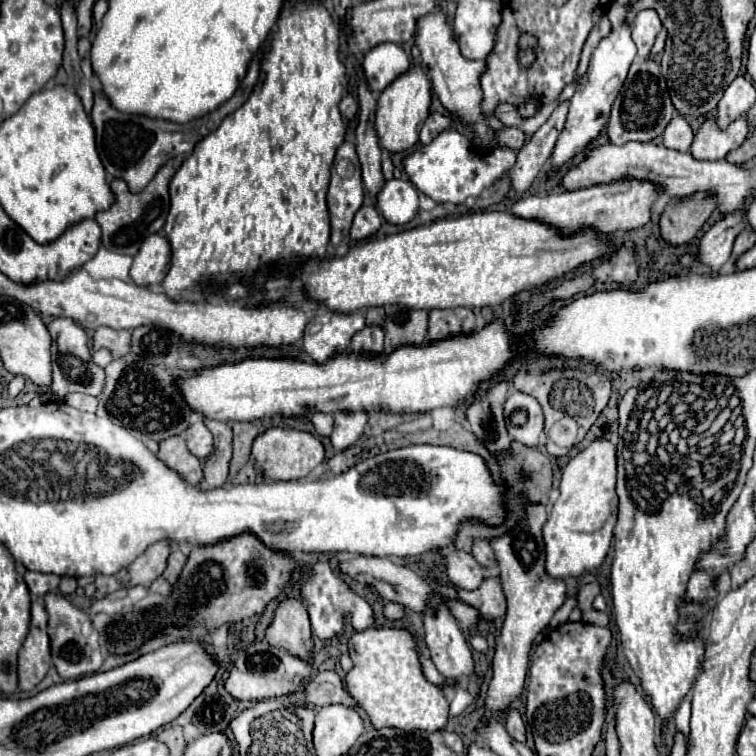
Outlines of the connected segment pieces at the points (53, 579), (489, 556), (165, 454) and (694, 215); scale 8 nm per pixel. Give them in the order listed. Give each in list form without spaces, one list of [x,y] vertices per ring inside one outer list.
[[[26,571],[24,579],[26,579],[26,585],[28,585],[30,593],[34,593],[34,595],[56,593],[58,585],[60,585],[58,575],[48,575],[48,573],[38,573],[38,571]]]
[[[476,539],[476,541],[474,541],[474,547],[472,547],[472,555],[474,555],[474,559],[476,559],[484,569],[492,569],[492,567],[498,565],[498,563],[496,563],[496,557],[494,557],[494,551],[490,549],[490,543],[486,543],[486,541]]]
[[[180,435],[168,437],[158,445],[160,449],[156,457],[160,461],[164,461],[172,471],[176,471],[188,485],[200,483],[200,461],[186,449],[186,443],[182,441]]]
[[[696,191],[688,197],[670,199],[660,219],[662,237],[672,245],[688,243],[712,215],[716,203],[718,197],[710,191]]]

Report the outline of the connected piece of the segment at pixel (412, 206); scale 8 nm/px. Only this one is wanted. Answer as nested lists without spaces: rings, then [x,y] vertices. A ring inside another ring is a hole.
[[[390,179],[378,193],[378,209],[394,225],[408,223],[418,211],[418,191],[406,179]]]

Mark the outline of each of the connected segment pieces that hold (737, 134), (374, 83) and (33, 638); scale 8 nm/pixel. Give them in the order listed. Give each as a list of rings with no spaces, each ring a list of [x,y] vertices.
[[[706,117],[700,125],[698,133],[694,135],[690,153],[694,159],[706,159],[706,161],[718,161],[724,159],[724,155],[730,149],[736,149],[742,145],[742,141],[748,135],[748,119],[738,117],[734,119],[726,129],[720,129],[716,123],[716,117]]]
[[[382,43],[366,53],[362,67],[370,91],[380,93],[386,85],[410,69],[410,57],[400,45]]]
[[[30,627],[30,633],[18,655],[18,689],[32,691],[50,669],[50,639],[46,631]]]

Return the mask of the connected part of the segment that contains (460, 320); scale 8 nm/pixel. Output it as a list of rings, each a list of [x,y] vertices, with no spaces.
[[[466,307],[456,309],[432,309],[428,323],[428,341],[438,341],[450,335],[468,333],[476,329],[474,313]]]

